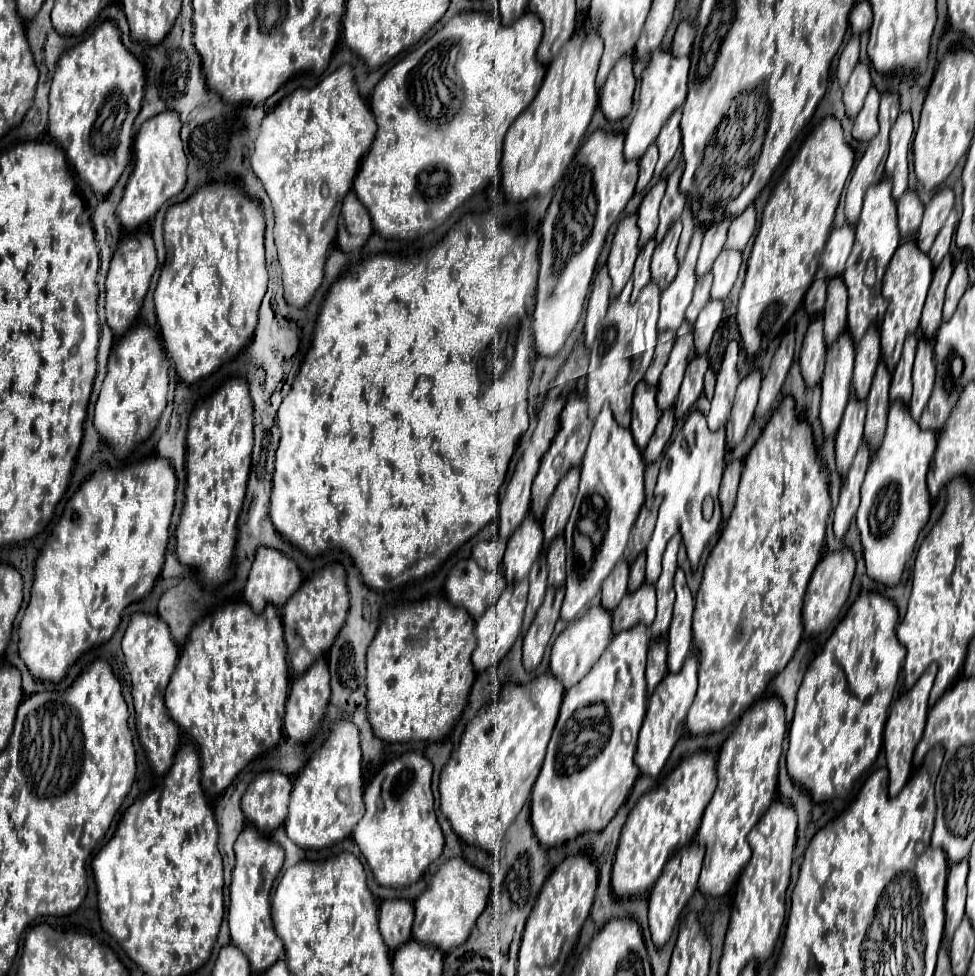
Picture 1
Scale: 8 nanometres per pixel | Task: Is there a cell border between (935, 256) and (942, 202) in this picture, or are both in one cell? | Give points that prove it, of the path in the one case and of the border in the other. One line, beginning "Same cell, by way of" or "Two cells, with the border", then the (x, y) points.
Two cells, with the border (927, 253), (932, 247), (937, 233), (940, 232), (944, 222), (948, 219), (949, 213), (957, 208)

